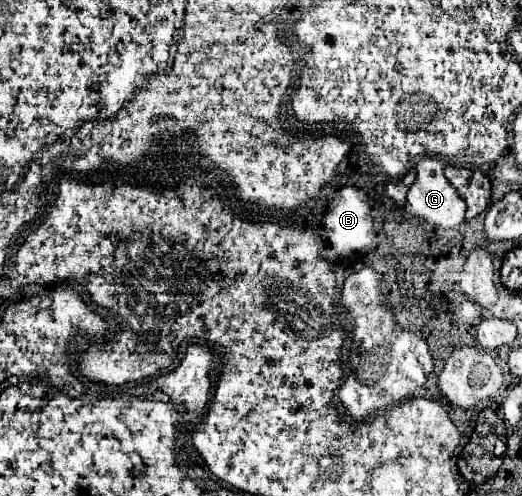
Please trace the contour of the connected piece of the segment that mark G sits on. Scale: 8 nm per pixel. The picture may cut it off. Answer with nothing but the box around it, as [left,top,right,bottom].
[404,158,466,228]

